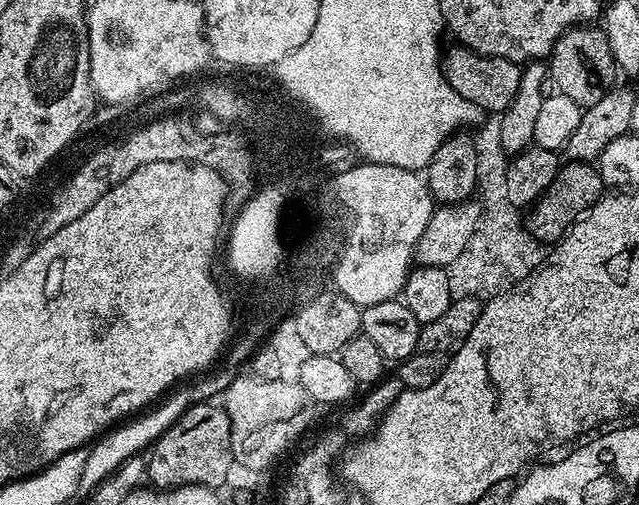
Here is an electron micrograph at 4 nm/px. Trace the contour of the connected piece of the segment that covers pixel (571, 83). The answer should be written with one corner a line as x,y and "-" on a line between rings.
589,24
584,28
568,30
553,45
547,59
547,74
555,85
556,93
570,97
579,107
599,104
603,96
609,93
614,85
613,77
619,74
619,69
613,59
612,50
608,44
608,36
604,29

